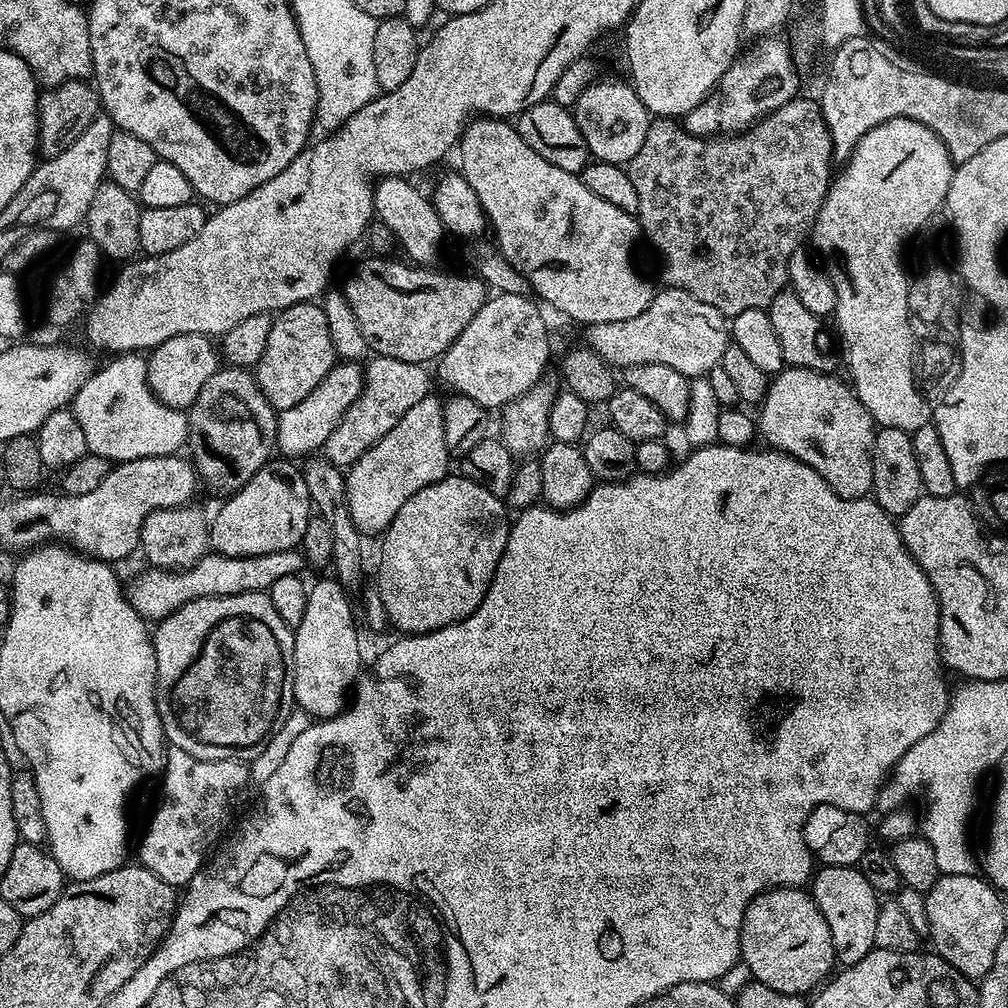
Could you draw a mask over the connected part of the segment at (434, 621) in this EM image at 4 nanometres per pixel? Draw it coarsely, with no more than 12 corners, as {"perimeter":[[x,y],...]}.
{"perimeter":[[462,474],[382,533],[374,590],[417,636],[474,614],[509,509]]}

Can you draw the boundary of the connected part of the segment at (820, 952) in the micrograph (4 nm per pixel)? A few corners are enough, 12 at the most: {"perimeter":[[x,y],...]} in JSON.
{"perimeter":[[811,893],[748,904],[740,955],[757,983],[811,993],[836,964]]}

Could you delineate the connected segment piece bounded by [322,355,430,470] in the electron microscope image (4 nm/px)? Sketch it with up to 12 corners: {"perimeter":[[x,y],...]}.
{"perimeter":[[373,355],[323,459],[347,470],[422,398],[424,364]]}

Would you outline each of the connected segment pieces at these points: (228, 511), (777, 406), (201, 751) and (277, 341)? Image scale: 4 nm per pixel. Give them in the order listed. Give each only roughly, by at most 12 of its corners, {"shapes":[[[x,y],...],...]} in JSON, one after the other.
{"shapes":[[[273,459],[210,520],[222,556],[296,548],[306,478]],[[815,368],[775,373],[758,432],[842,498],[872,491],[878,425]],[[262,592],[155,625],[164,739],[250,762],[294,711]],[[323,307],[273,319],[254,377],[276,410],[298,406],[338,357]]]}

